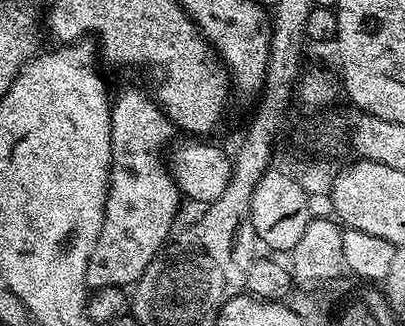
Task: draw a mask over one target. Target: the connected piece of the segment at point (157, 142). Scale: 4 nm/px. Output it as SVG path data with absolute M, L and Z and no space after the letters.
M123 90L119 95L114 95L111 103L111 182L107 185L107 203L101 232L93 248L93 256L89 256L87 269L87 285L92 291L110 286L134 287L145 268L149 268L152 260L168 245L172 237L171 225L179 214L181 199L181 191L165 157L169 147L176 141L175 133L175 123L148 91L146 94L143 90Z

